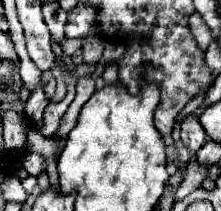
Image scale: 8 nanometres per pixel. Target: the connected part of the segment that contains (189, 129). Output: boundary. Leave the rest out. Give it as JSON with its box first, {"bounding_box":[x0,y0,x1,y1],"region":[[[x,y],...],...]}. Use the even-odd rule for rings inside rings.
{"bounding_box":[181,115,205,153],"region":[[[189,115],[181,123],[181,141],[189,149],[189,153],[195,153],[205,145],[205,131],[201,129],[201,123],[197,121],[197,117]]]}

